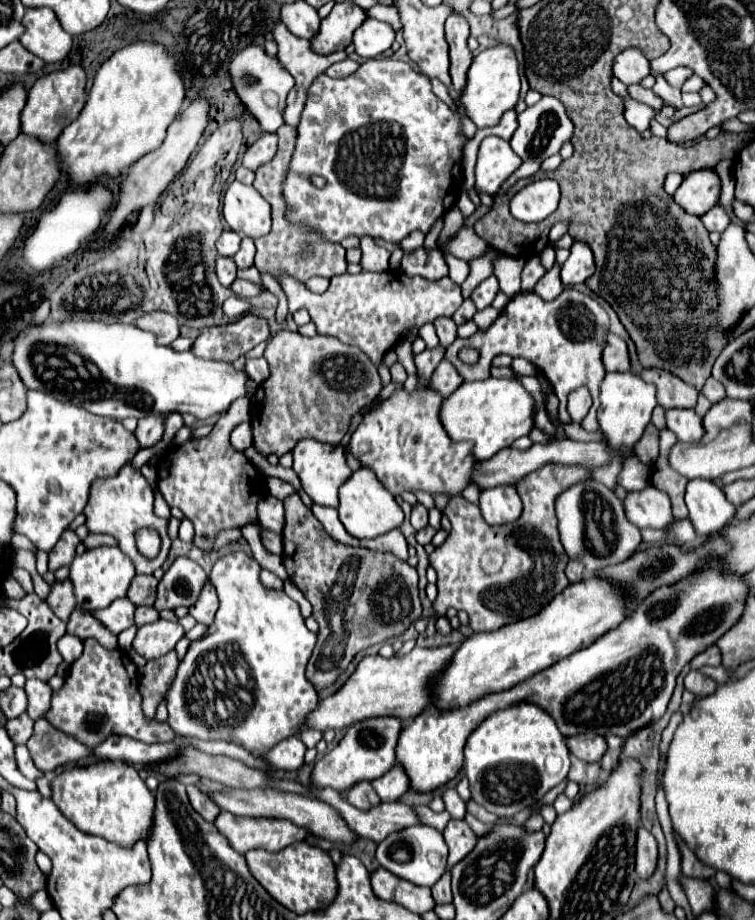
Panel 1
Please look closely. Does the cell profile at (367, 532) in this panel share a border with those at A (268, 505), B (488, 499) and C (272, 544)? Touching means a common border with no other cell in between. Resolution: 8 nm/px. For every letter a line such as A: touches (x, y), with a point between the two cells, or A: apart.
A: apart
B: apart
C: apart

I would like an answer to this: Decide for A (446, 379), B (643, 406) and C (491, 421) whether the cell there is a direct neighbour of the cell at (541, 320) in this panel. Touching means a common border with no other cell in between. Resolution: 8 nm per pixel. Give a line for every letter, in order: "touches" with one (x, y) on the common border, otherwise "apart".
A: touches (455, 368)
B: touches (599, 402)
C: touches (476, 380)

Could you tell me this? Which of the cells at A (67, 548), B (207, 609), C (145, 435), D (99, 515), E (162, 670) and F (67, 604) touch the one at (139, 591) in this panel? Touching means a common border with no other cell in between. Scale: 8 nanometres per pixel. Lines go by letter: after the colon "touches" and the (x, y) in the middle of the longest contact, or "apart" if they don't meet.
A: apart
B: apart
C: apart
D: touches (145, 574)
E: apart
F: apart

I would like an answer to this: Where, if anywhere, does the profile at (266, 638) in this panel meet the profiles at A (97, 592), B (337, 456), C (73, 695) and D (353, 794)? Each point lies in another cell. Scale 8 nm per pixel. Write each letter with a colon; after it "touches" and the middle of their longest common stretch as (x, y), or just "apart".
A: apart
B: apart
C: touches (172, 729)
D: apart

